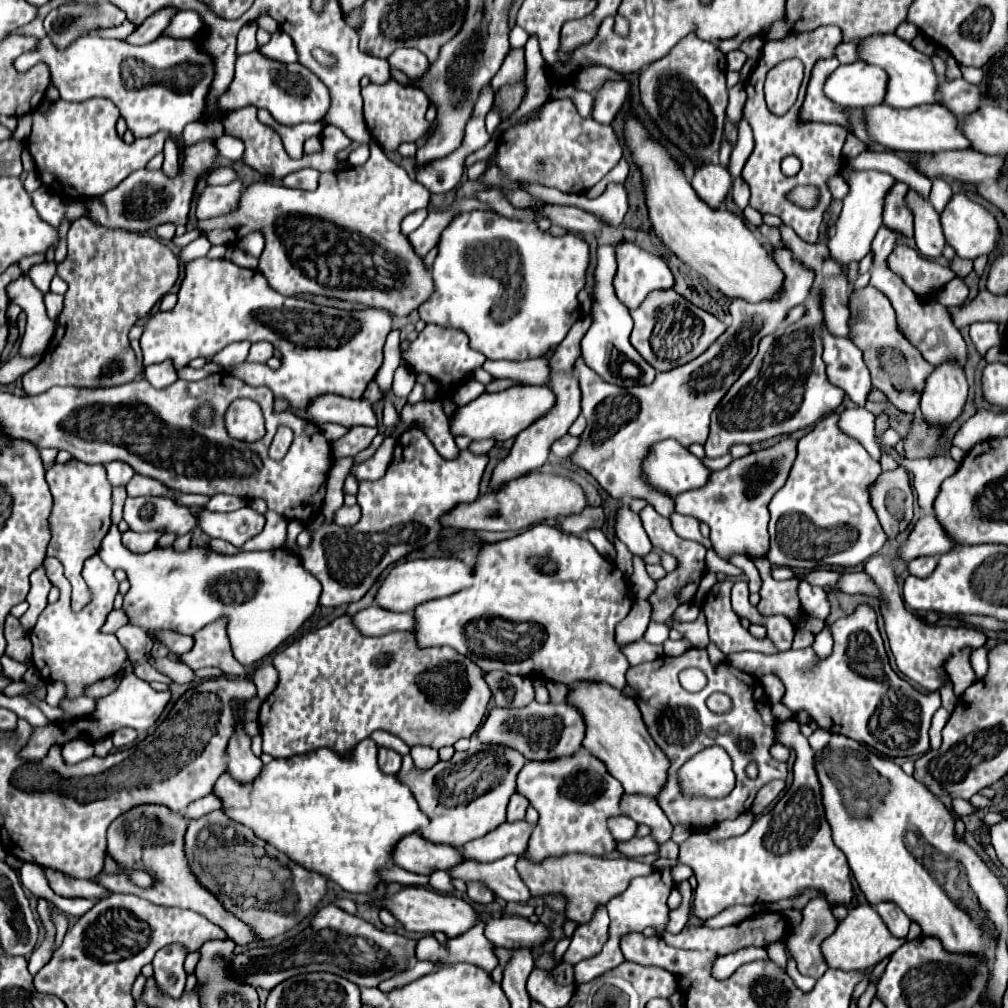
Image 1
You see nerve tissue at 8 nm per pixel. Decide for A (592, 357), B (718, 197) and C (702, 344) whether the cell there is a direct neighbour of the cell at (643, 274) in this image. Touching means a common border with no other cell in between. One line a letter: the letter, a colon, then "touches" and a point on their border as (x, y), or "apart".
A: touches (613, 279)
B: apart
C: touches (648, 294)

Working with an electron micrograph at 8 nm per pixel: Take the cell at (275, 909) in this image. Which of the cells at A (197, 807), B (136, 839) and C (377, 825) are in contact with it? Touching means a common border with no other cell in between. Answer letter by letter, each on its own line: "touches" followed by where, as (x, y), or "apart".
A: touches (205, 813)
B: touches (211, 890)
C: touches (274, 845)

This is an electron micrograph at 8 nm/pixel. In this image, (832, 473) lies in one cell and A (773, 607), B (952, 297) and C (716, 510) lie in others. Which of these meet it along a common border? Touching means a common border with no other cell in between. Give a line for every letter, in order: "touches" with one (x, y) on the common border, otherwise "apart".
A: touches (768, 560)
B: apart
C: touches (774, 494)

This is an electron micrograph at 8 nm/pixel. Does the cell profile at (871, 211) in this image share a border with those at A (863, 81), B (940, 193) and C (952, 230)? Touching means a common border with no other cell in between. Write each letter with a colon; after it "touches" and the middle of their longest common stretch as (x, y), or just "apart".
A: apart
B: apart
C: apart

